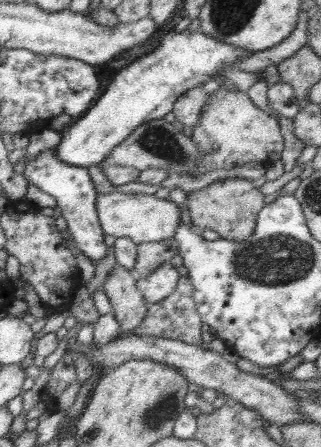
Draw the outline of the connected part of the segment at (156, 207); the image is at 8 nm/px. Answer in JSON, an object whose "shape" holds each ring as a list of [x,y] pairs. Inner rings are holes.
{"shape":[[[100,192],[97,198],[99,223],[104,233],[114,237],[129,237],[134,243],[162,241],[174,237],[181,225],[182,209],[169,197],[158,199],[154,195],[128,195],[118,192]]]}

